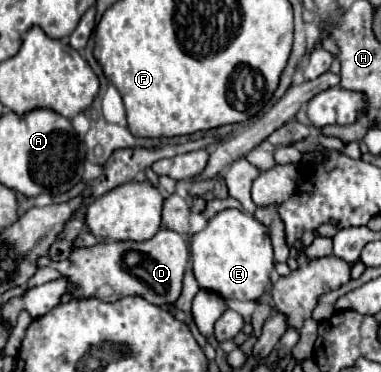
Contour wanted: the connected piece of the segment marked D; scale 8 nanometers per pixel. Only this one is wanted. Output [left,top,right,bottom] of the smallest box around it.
[55,230,189,306]

